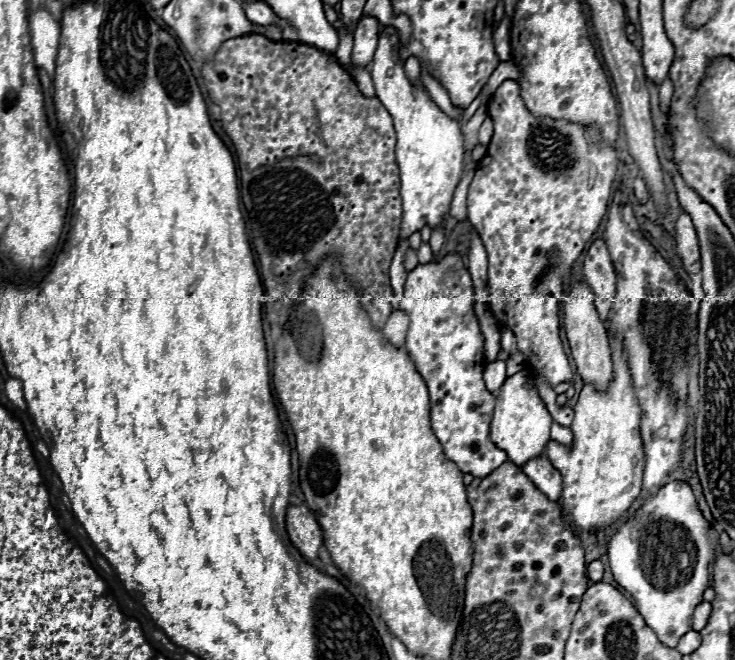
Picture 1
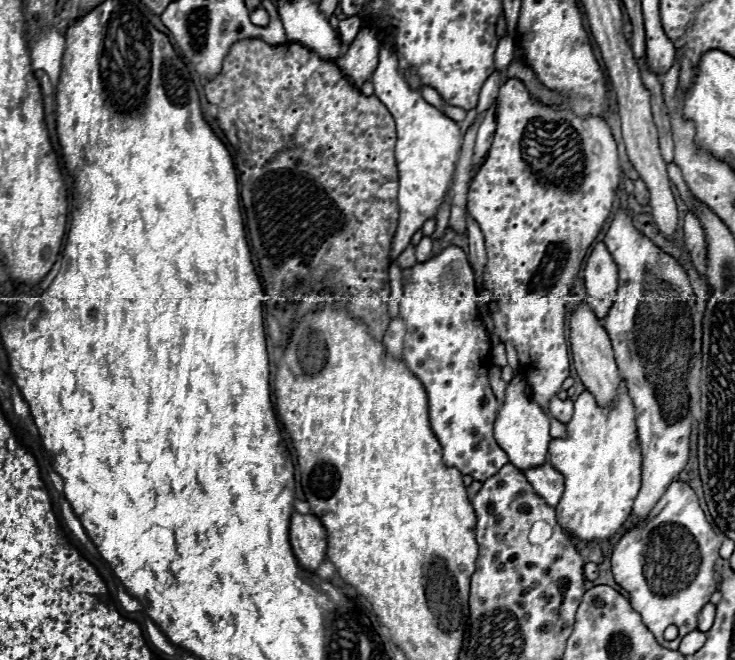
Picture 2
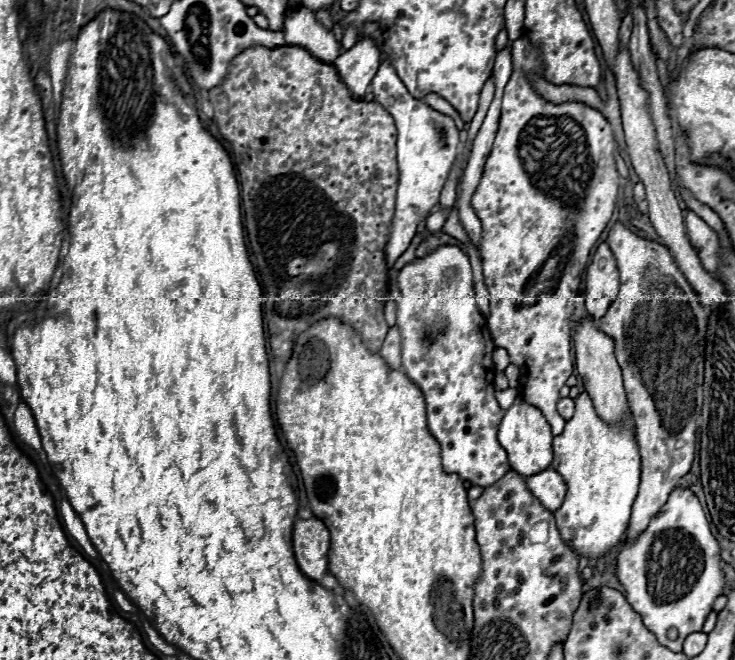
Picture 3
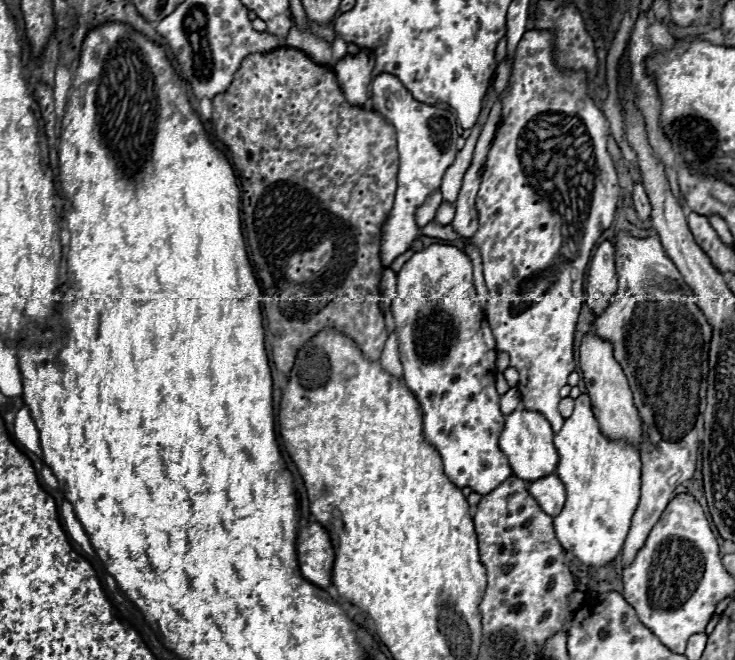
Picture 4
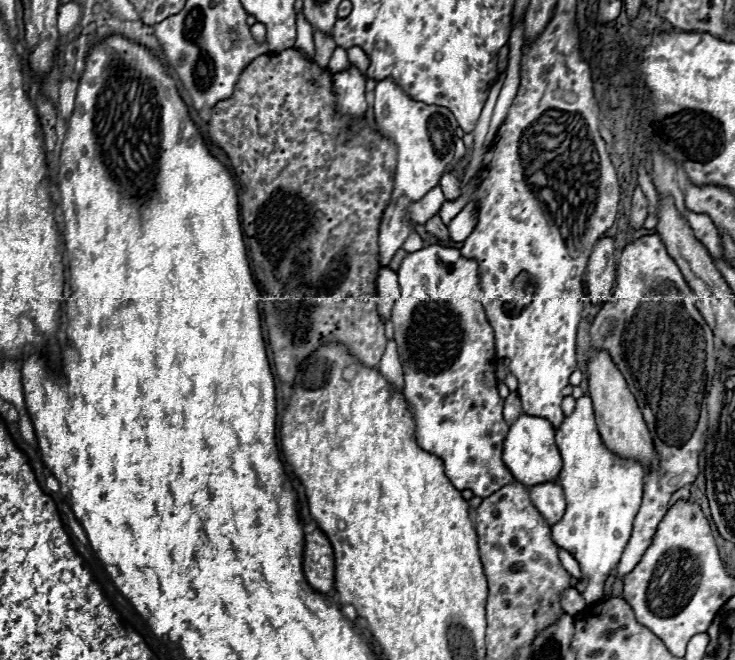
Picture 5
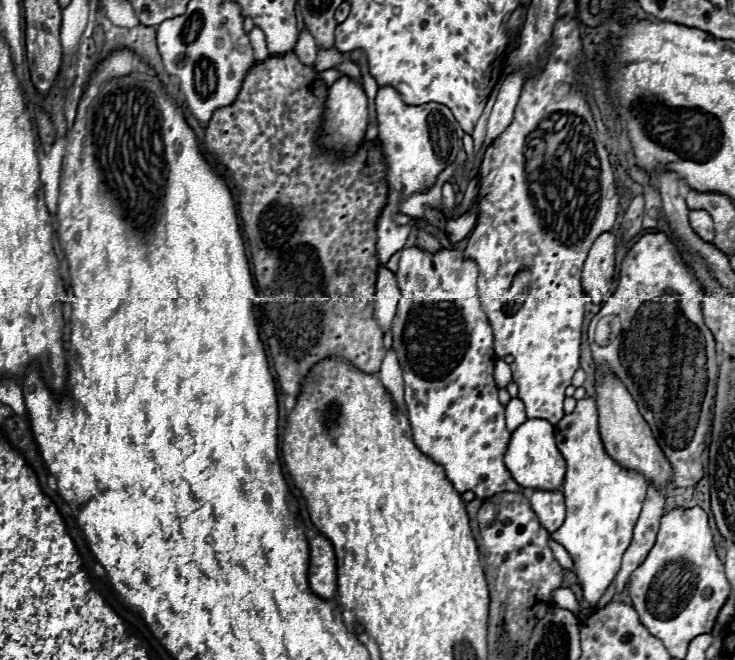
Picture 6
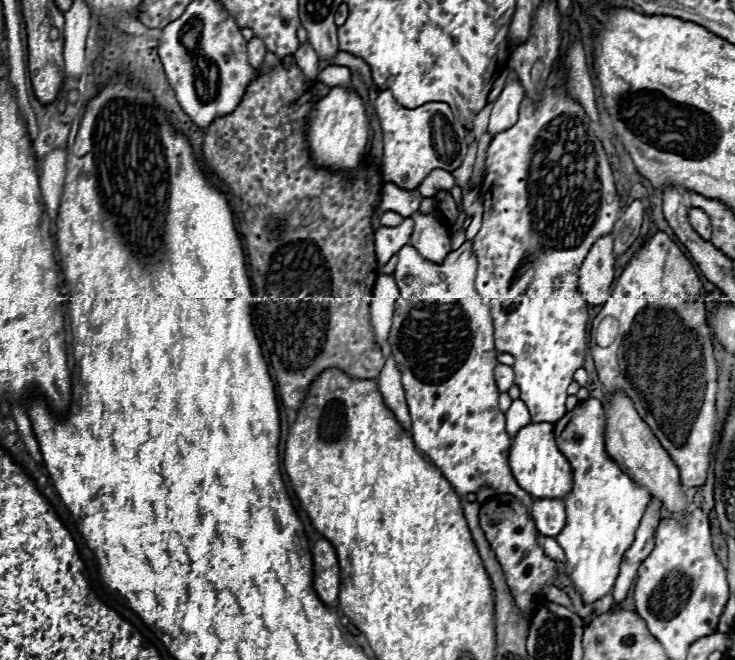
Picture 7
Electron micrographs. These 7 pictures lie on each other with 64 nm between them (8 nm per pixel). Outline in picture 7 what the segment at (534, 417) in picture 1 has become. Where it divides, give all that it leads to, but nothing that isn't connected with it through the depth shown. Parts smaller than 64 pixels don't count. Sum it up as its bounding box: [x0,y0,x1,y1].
[508,422,572,498]

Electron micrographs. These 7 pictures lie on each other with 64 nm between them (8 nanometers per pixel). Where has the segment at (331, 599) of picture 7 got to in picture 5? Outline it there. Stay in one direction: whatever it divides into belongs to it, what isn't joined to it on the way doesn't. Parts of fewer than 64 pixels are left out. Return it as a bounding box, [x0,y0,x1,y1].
[304,530,334,594]

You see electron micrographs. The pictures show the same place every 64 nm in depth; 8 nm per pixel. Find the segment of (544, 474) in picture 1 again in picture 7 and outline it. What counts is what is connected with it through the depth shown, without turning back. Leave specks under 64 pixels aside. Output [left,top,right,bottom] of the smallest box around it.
[532,498,566,538]

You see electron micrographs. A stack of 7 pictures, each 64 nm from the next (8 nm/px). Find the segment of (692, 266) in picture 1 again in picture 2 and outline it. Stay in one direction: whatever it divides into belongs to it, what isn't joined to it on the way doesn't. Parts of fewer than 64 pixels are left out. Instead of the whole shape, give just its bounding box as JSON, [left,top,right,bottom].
[684,214,708,274]

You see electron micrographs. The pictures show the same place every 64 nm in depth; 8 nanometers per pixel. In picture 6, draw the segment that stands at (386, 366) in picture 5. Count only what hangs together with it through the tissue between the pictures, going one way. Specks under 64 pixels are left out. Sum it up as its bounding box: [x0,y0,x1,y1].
[378,350,406,412]

